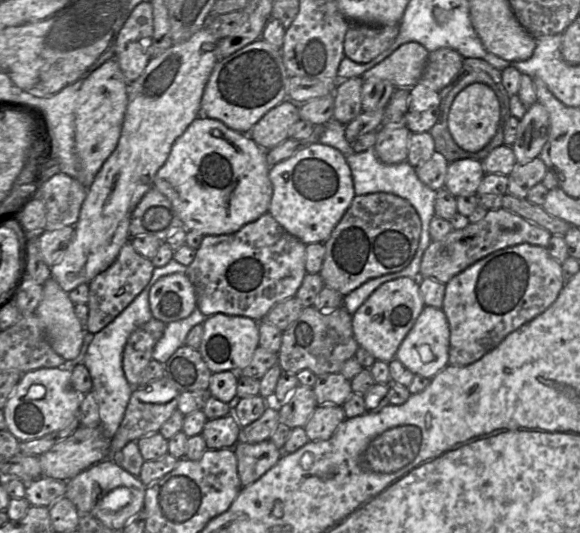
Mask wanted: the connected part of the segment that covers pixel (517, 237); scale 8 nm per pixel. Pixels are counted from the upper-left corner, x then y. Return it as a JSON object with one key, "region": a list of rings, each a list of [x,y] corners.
{"region":[[[502,207],[488,210],[479,222],[469,223],[463,229],[452,229],[443,239],[431,241],[422,257],[420,278],[432,278],[446,284],[478,260],[497,250],[522,243],[546,247],[551,236],[552,234],[545,228]]]}

